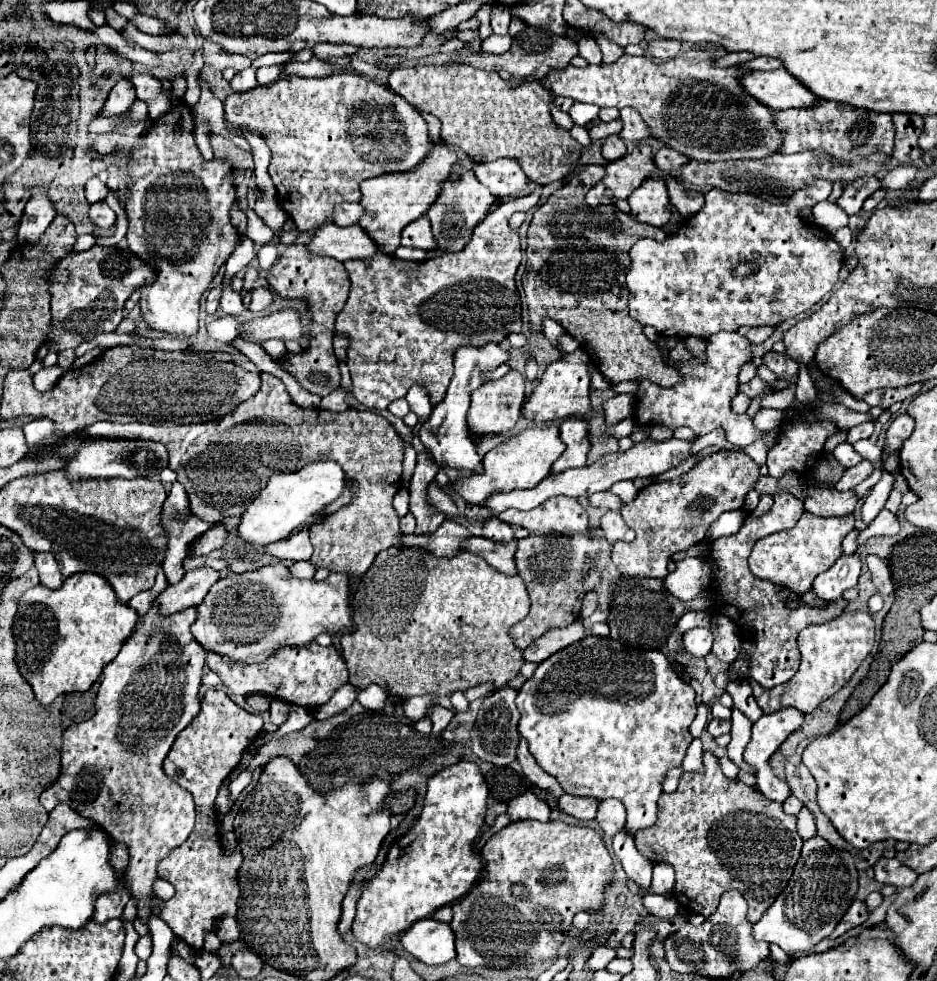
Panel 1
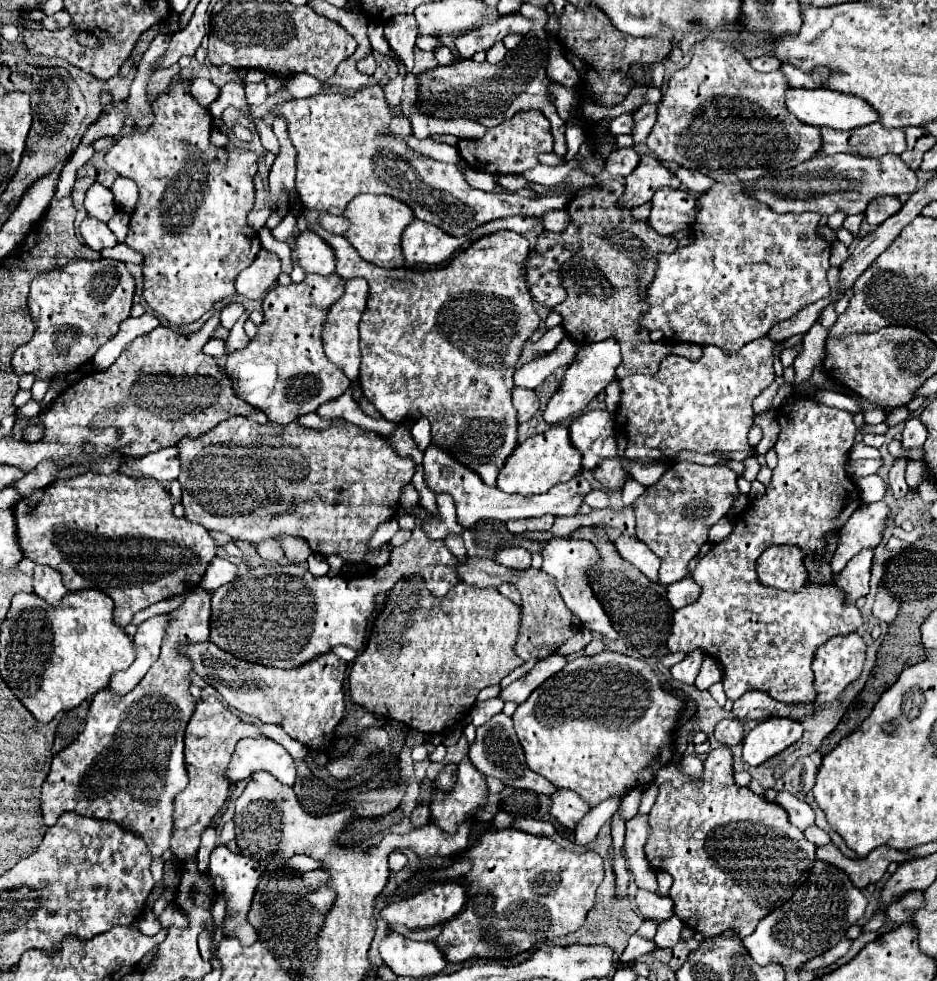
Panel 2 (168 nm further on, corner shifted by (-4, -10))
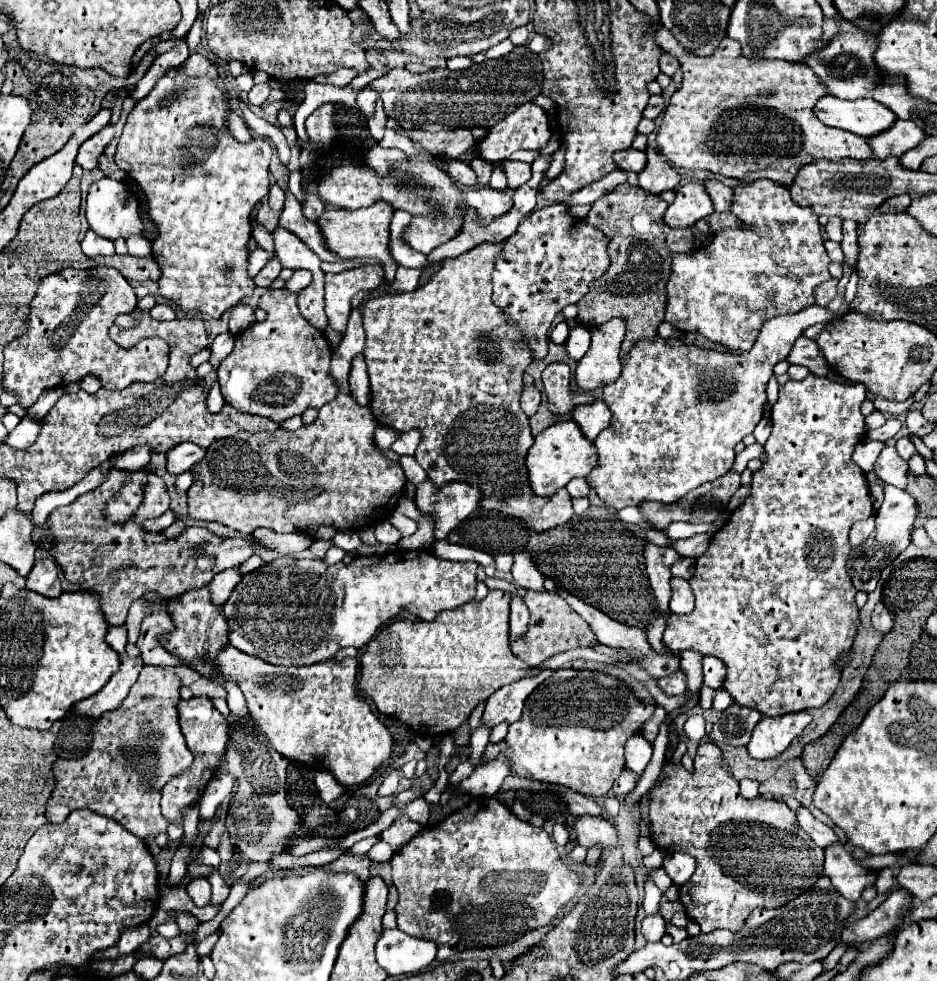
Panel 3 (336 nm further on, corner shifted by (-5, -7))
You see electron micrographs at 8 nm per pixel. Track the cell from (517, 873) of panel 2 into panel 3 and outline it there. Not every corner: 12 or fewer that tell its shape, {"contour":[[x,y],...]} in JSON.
{"contour":[[473,798],[391,858],[445,962],[547,926],[583,880]]}

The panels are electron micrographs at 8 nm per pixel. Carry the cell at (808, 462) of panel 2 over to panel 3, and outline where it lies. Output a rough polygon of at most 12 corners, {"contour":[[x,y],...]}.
{"contour":[[863,384],[779,386],[767,462],[695,560],[671,652],[819,708],[859,608]]}

